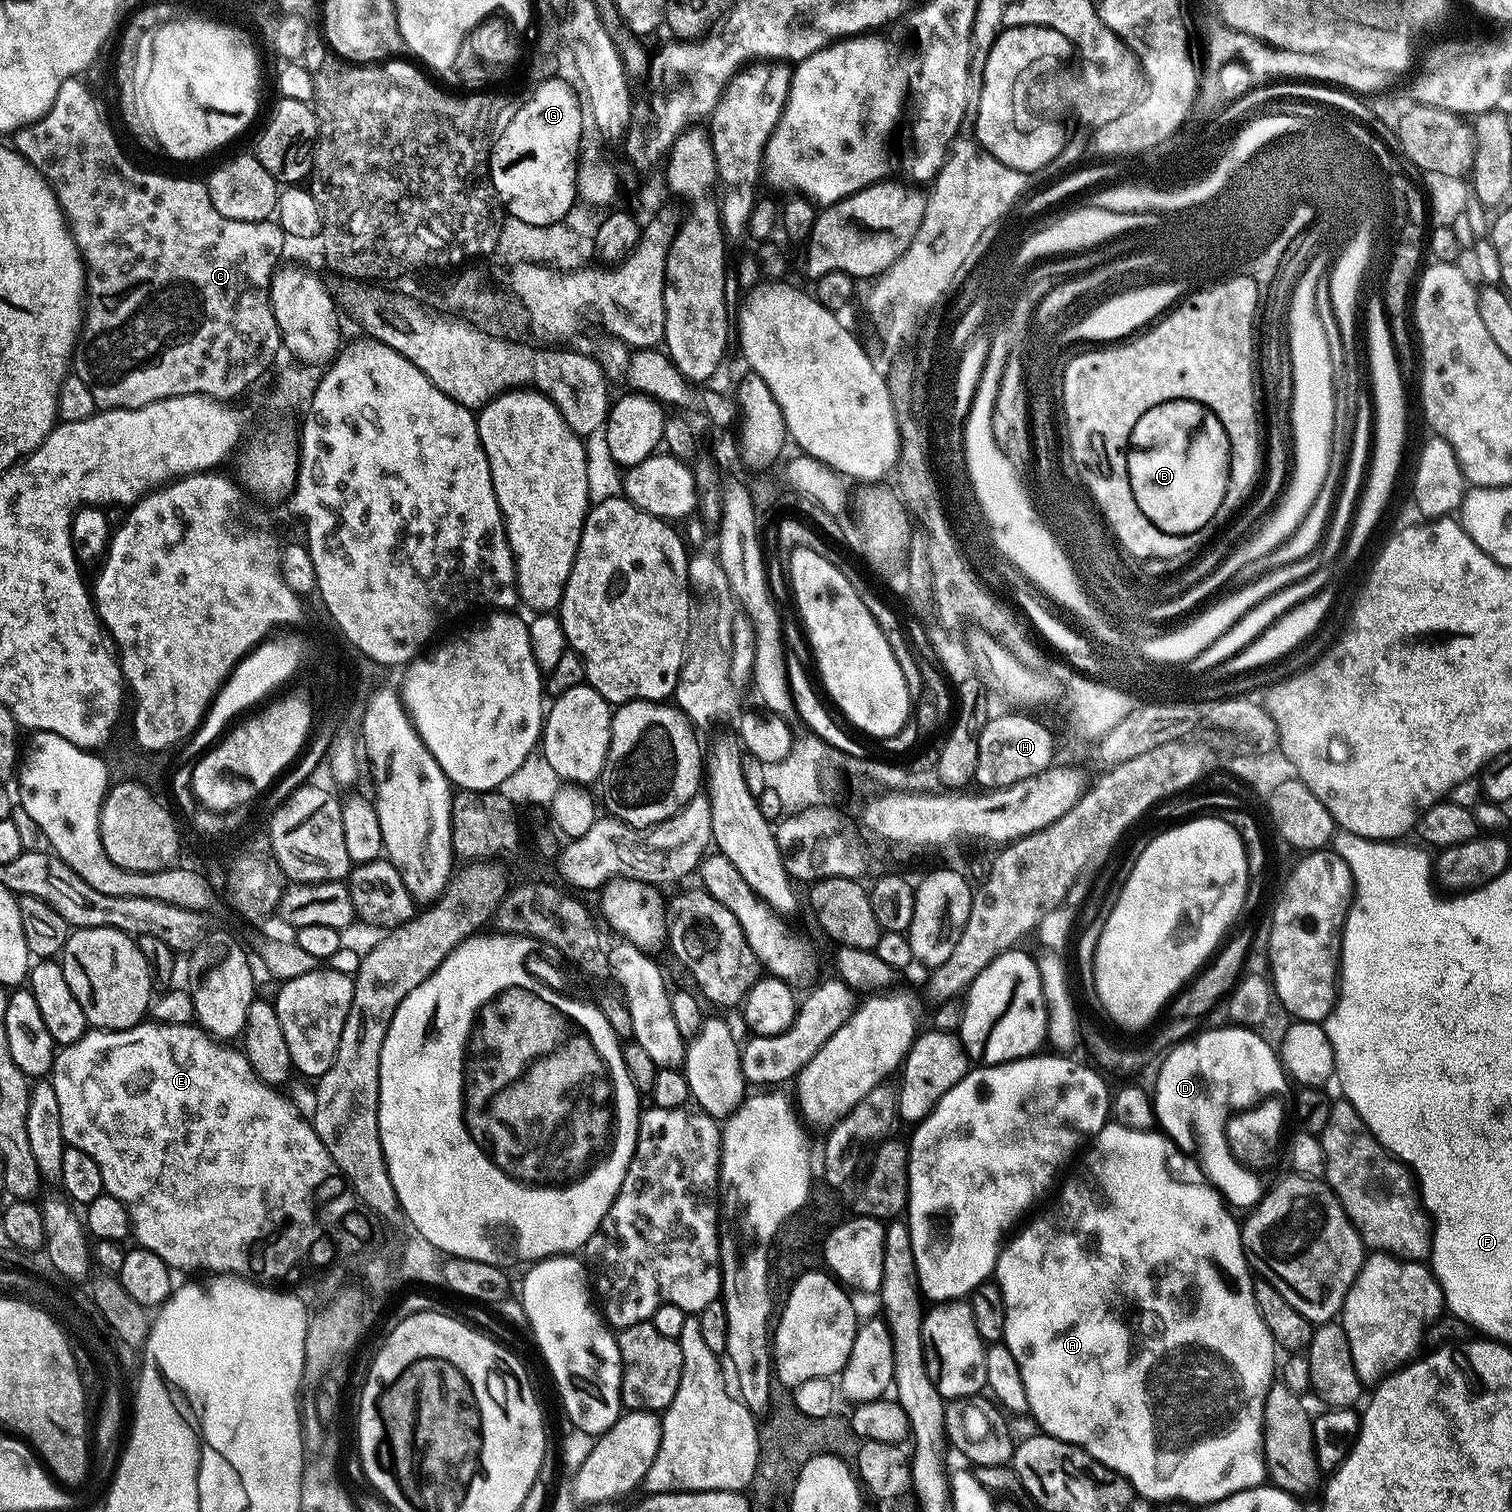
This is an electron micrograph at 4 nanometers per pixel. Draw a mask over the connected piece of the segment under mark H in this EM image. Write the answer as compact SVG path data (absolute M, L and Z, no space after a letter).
M993 715L982 730L978 742L978 770L975 778L975 783L981 784L981 789L1009 788L1053 767L1052 751L1056 748L1052 741L1053 729L1031 715L1012 715L1016 716Z

